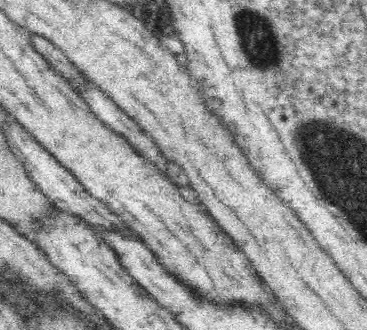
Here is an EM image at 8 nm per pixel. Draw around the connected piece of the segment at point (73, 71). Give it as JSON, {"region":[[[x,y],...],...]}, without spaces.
{"region":[[[32,33],[31,37],[33,37],[33,43],[35,43],[37,51],[43,54],[45,59],[55,67],[59,77],[70,85],[70,89],[75,89],[78,93],[81,93],[89,88],[91,82],[87,75],[84,75],[79,67],[73,64],[60,48],[55,46],[51,39],[35,33]]]}

